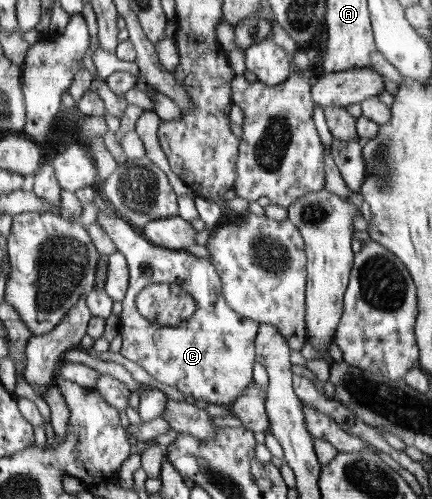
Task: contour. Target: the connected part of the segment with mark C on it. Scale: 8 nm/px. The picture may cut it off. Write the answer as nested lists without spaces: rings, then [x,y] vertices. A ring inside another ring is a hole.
[[[99,209],[96,223],[111,237],[111,241],[117,247],[117,252],[126,258],[130,269],[129,285],[126,296],[122,301],[122,311],[120,313],[122,347],[119,352],[121,355],[134,361],[137,365],[141,365],[157,381],[177,387],[185,396],[192,395],[195,400],[206,401],[217,406],[235,402],[237,397],[243,395],[245,388],[251,384],[251,379],[253,379],[253,363],[255,363],[256,350],[255,335],[258,335],[257,331],[259,331],[257,321],[235,313],[227,305],[227,301],[223,297],[222,279],[219,278],[217,270],[214,269],[208,259],[194,257],[186,249],[175,250],[157,246],[124,219],[118,216],[111,217],[103,209]],[[157,282],[181,286],[195,300],[195,304],[197,304],[196,314],[191,315],[185,321],[181,321],[179,325],[159,325],[159,323],[153,323],[153,321],[145,319],[137,311],[135,298],[144,287]]]

